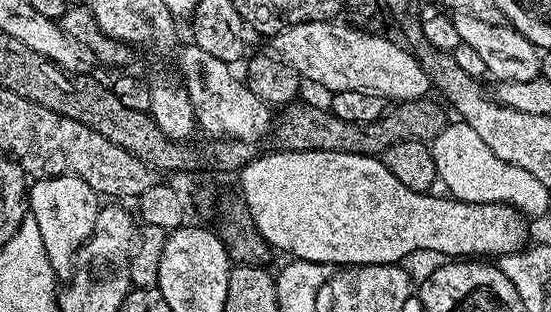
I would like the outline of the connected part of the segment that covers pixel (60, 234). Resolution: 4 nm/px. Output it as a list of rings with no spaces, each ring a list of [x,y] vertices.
[[[41,177],[30,186],[29,216],[37,219],[37,227],[41,227],[45,255],[49,255],[56,278],[67,279],[75,272],[75,259],[80,247],[91,237],[100,208],[99,194],[76,177]]]

